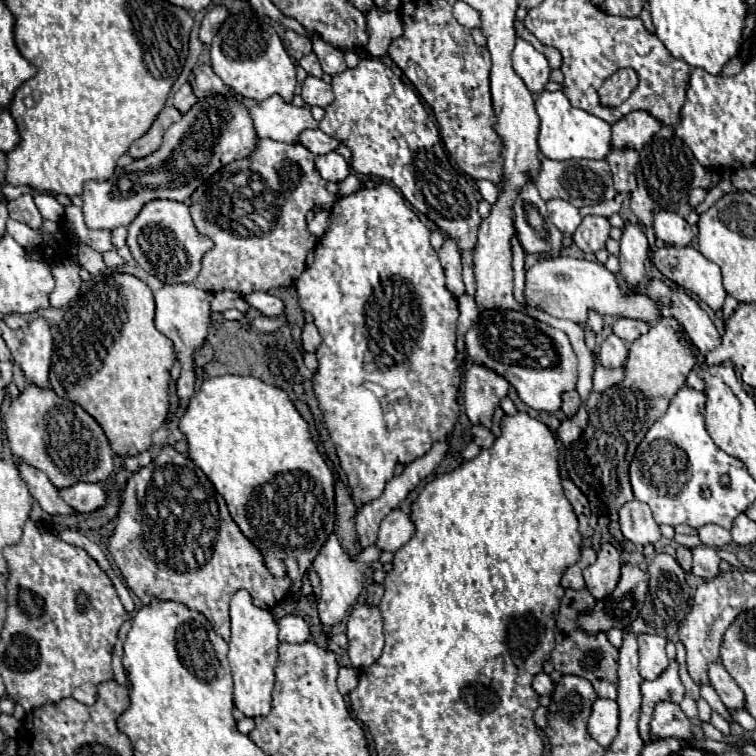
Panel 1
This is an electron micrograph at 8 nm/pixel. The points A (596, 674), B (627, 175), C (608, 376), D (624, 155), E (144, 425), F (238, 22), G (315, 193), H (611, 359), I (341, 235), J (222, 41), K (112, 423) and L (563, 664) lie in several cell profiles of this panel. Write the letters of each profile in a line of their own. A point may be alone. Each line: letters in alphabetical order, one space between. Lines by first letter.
A L
B D
C
E K
F J
G
H
I

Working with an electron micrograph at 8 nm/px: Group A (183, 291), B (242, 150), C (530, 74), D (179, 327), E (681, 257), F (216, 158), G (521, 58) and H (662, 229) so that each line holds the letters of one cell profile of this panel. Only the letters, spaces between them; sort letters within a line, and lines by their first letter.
A D
B F
C G
E
H

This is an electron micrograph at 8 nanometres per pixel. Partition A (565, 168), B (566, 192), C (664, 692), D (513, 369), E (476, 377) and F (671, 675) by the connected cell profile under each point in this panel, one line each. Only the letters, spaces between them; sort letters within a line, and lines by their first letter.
A B
C F
D
E

